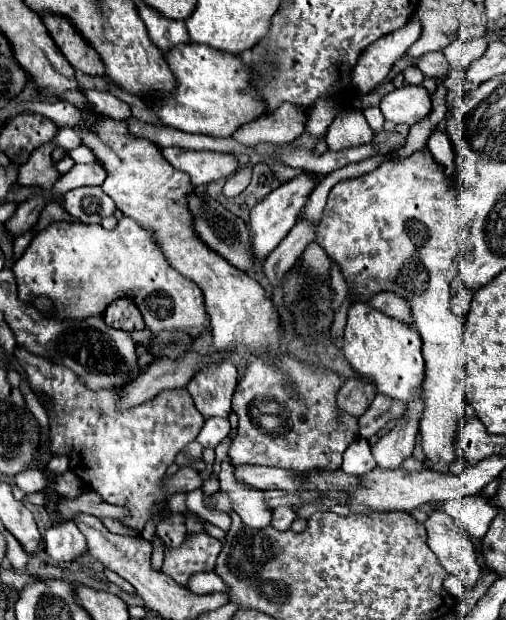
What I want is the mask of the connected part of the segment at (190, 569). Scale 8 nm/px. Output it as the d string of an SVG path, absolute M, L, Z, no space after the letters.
M208 532L188 534L178 548L168 548L164 544L164 564L160 572L170 576L178 586L186 588L190 576L214 570L220 550L222 540L212 538Z

